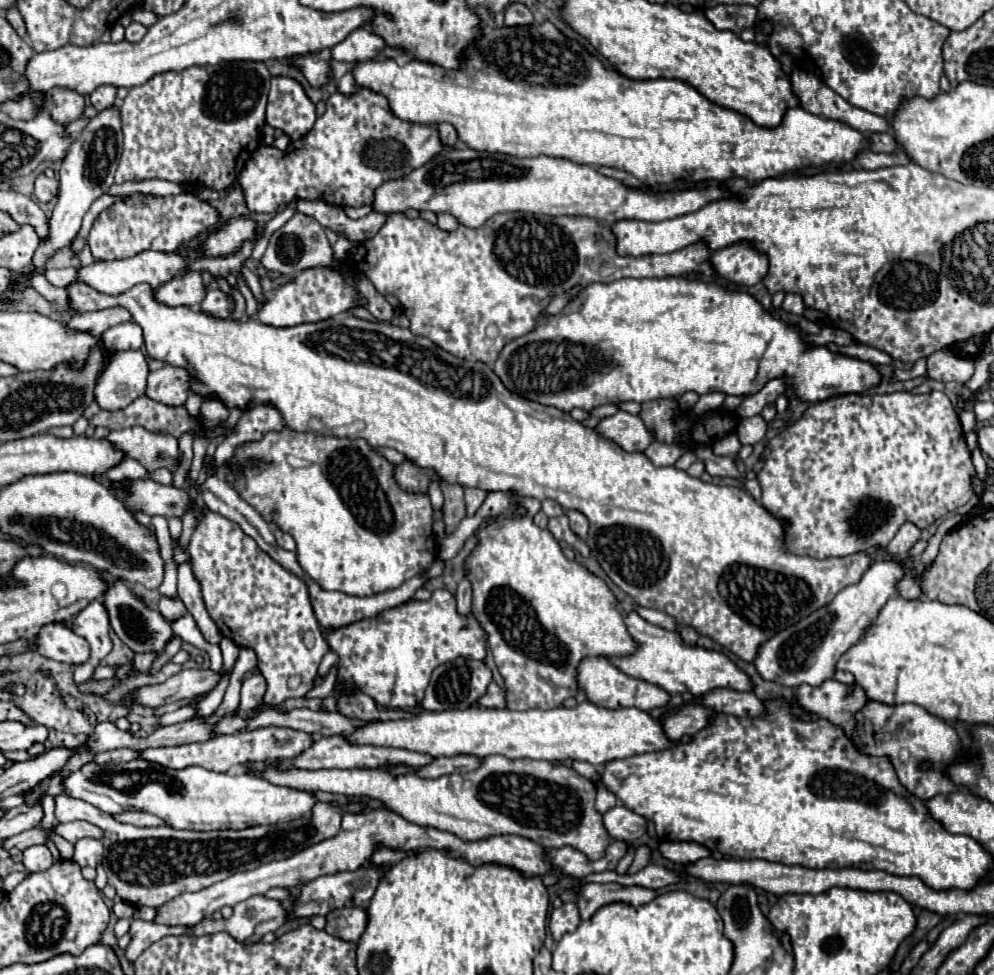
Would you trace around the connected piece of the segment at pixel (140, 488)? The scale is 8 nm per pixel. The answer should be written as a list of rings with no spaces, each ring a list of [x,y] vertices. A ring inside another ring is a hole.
[[[132,480],[126,504],[132,510],[144,510],[150,516],[184,518],[192,506],[192,498],[186,488],[164,486],[154,480]]]

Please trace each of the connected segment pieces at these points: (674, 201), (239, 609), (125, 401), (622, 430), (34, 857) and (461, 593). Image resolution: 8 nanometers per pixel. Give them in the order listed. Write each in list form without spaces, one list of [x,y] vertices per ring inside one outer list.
[[[448,148],[444,154],[432,158],[428,164],[416,168],[416,172],[410,172],[408,176],[402,176],[400,180],[388,180],[374,192],[374,202],[372,210],[380,214],[390,214],[390,212],[406,212],[406,210],[430,210],[434,214],[450,214],[454,216],[462,226],[468,228],[480,228],[488,218],[494,214],[504,214],[504,212],[542,212],[548,216],[588,216],[594,218],[602,224],[612,224],[622,218],[630,220],[646,220],[646,222],[662,222],[670,220],[688,212],[696,212],[702,208],[706,202],[718,200],[728,196],[718,186],[710,188],[690,188],[690,190],[680,190],[680,192],[646,192],[646,190],[632,190],[624,186],[622,182],[602,176],[588,164],[576,164],[572,160],[564,158],[550,158],[550,156],[536,156],[536,158],[516,158],[516,156],[504,156],[500,152],[476,152],[472,148]]]
[[[204,508],[204,518],[190,538],[188,552],[192,570],[202,584],[202,598],[206,602],[208,614],[218,624],[220,632],[236,644],[252,648],[258,654],[258,670],[268,682],[264,702],[276,706],[286,698],[306,696],[314,688],[322,656],[330,650],[310,606],[306,584],[290,574],[286,568],[282,568],[278,562],[274,562],[266,552],[262,552],[256,542],[242,532],[238,524],[210,512],[208,508]]]
[[[142,350],[106,352],[106,362],[96,376],[94,398],[104,410],[120,410],[144,394],[150,368]]]
[[[618,410],[614,416],[602,418],[594,430],[606,440],[622,446],[626,452],[644,452],[654,442],[654,436],[646,430],[642,420],[622,410]]]
[[[36,844],[36,846],[28,846],[24,850],[24,858],[22,864],[28,872],[42,872],[48,870],[52,866],[52,854],[44,844]]]
[[[466,578],[458,584],[456,602],[458,602],[458,612],[462,616],[468,616],[470,614],[470,606],[472,606],[472,588],[470,588],[470,582]]]

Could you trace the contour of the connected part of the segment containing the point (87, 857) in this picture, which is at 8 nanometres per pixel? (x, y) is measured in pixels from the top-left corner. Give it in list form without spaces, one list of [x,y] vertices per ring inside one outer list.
[[[82,838],[74,846],[74,862],[78,862],[80,866],[96,868],[98,864],[102,864],[102,852],[104,852],[104,848],[102,848],[100,840]]]

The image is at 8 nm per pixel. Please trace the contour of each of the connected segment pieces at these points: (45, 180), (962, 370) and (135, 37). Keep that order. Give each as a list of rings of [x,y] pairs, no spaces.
[[[40,174],[40,176],[36,178],[36,190],[34,190],[34,196],[36,196],[40,202],[50,202],[52,198],[58,196],[58,180]]]
[[[934,352],[926,360],[928,376],[938,382],[966,382],[974,374],[974,362],[952,352]]]
[[[132,22],[132,24],[126,28],[126,40],[130,40],[130,42],[140,42],[146,32],[148,32],[146,26],[142,26],[142,24],[138,24],[138,22]]]

